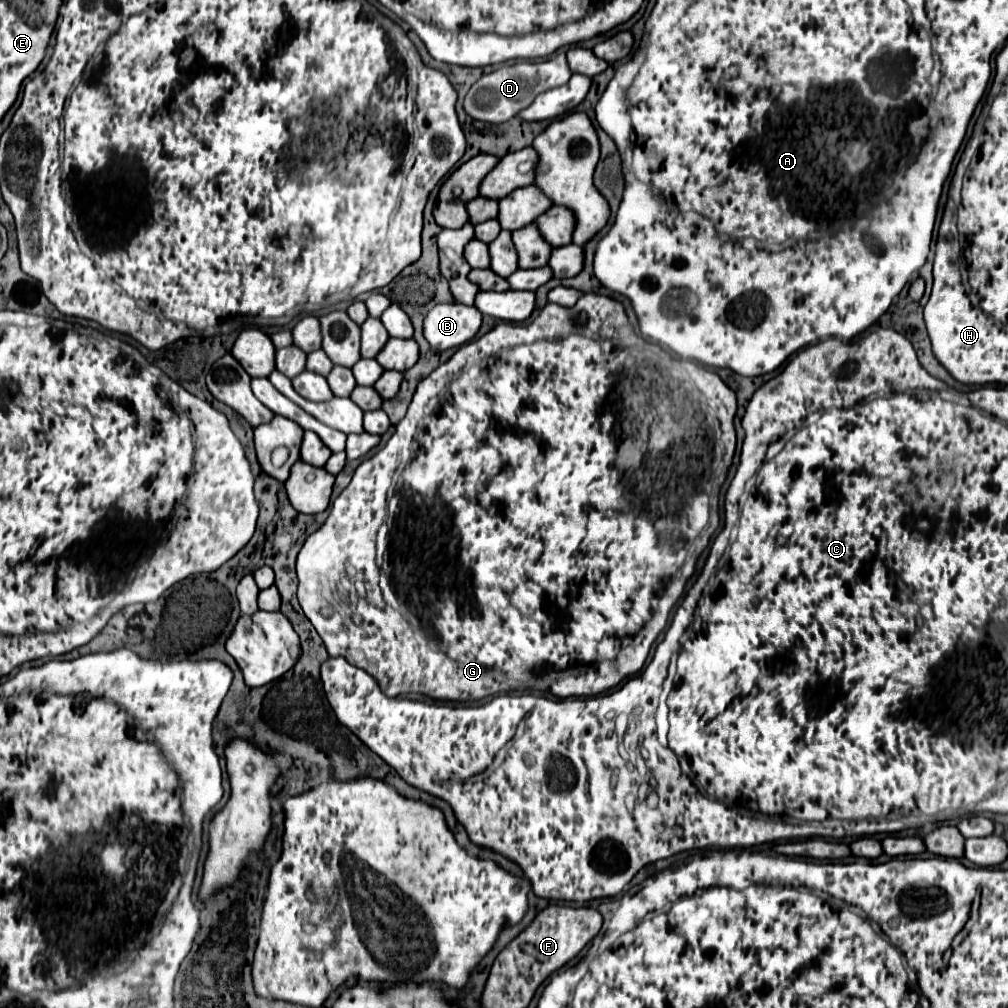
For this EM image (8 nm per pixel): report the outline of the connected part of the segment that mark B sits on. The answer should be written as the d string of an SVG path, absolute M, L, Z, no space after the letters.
M461 303L435 305L425 321L423 335L433 349L453 349L475 337L481 327L481 313Z

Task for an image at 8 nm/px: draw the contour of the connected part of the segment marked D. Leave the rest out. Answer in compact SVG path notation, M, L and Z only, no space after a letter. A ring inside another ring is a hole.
M557 53L553 55L549 61L537 61L537 63L531 63L531 61L523 61L523 63L515 63L515 65L503 65L487 75L483 75L471 89L469 93L465 95L465 101L463 101L463 107L467 111L469 117L477 119L477 121L485 121L485 123L505 123L509 121L511 117L517 115L519 109L523 107L529 107L535 99L535 95L547 91L547 89L553 89L553 87L559 87L563 83L567 83L567 79L571 77L571 69L567 67L567 61L565 61L565 53ZM487 89L489 91L489 105L485 107L479 107L475 97L479 91Z

